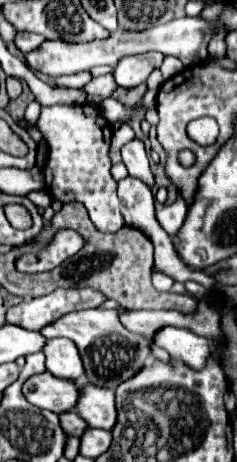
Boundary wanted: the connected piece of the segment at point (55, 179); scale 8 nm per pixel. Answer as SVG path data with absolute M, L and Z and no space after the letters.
M61 104L42 107L36 128L48 146L44 178L50 194L58 200L82 202L90 214L92 224L100 232L120 230L124 226L124 218L120 214L120 200L116 196L116 182L110 176L108 158L112 126L102 116L102 112L88 104L80 108Z

